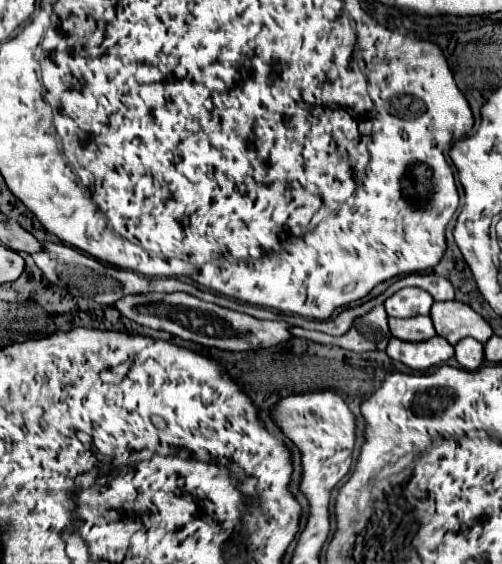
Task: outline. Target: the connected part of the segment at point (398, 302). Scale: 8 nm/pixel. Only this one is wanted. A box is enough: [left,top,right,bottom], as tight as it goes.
[384,288,434,318]

